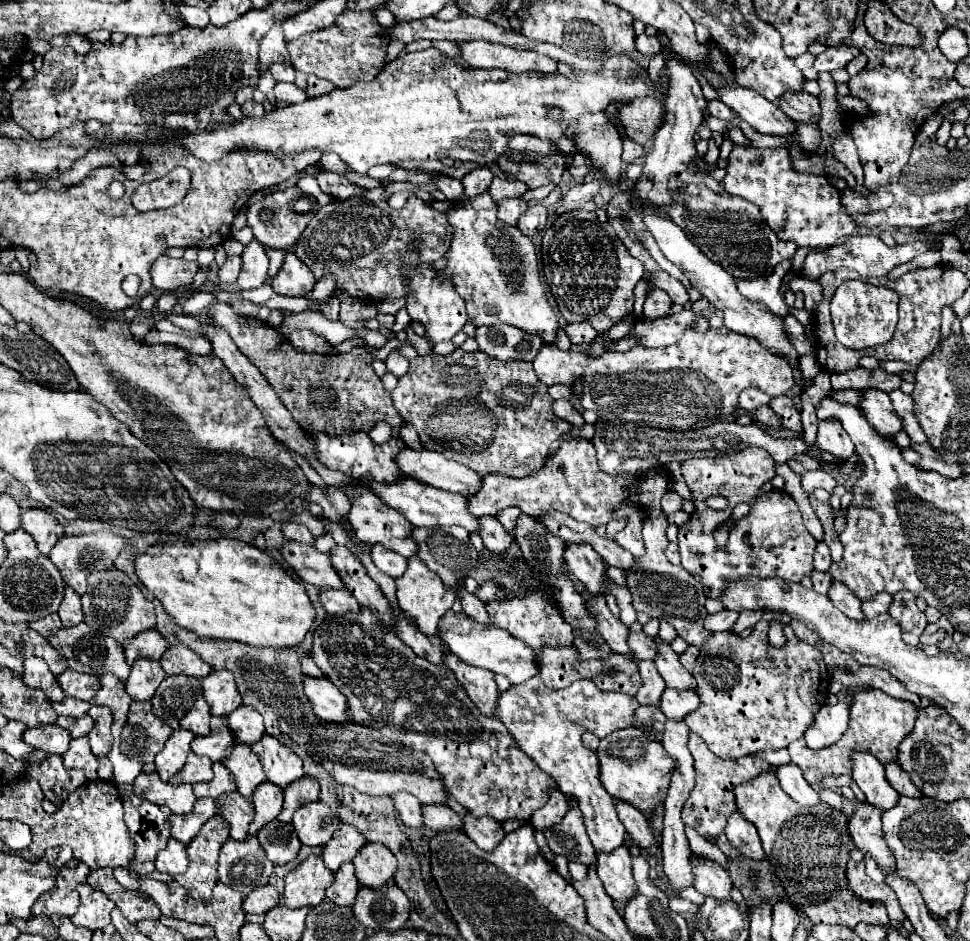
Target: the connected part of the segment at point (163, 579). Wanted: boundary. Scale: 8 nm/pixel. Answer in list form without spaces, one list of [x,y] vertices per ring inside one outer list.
[[[216,539],[196,543],[164,543],[152,545],[136,557],[136,573],[146,589],[164,605],[172,619],[194,631],[198,637],[240,641],[256,647],[294,647],[304,641],[310,631],[316,611],[306,595],[306,589],[294,581],[288,571],[266,551],[238,539]]]

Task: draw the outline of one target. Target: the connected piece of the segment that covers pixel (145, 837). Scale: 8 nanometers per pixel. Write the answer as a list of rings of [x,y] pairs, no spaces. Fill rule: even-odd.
[[[124,795],[124,821],[136,845],[136,853],[128,871],[138,873],[140,877],[154,871],[154,861],[164,843],[170,839],[168,817],[172,811],[164,805],[148,803],[138,795]]]

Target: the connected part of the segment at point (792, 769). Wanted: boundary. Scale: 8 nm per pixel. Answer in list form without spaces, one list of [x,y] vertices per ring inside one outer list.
[[[786,763],[786,765],[778,765],[776,767],[776,777],[780,781],[780,787],[800,805],[820,805],[820,795],[816,789],[812,789],[812,785],[802,777],[802,771],[798,765],[794,763]]]

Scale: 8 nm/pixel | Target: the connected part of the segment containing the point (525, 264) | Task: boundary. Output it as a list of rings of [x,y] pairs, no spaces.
[[[480,195],[446,213],[454,227],[454,239],[446,255],[448,267],[440,275],[454,281],[458,295],[466,301],[468,319],[478,327],[506,323],[540,335],[544,345],[554,345],[560,325],[542,291],[536,247],[518,227],[502,227],[496,211],[498,205],[488,195]]]

